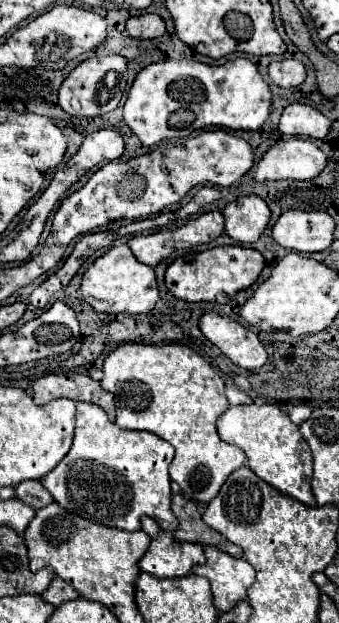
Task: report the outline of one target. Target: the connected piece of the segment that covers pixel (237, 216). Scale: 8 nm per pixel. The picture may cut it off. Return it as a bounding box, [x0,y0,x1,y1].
[222,195,272,243]

